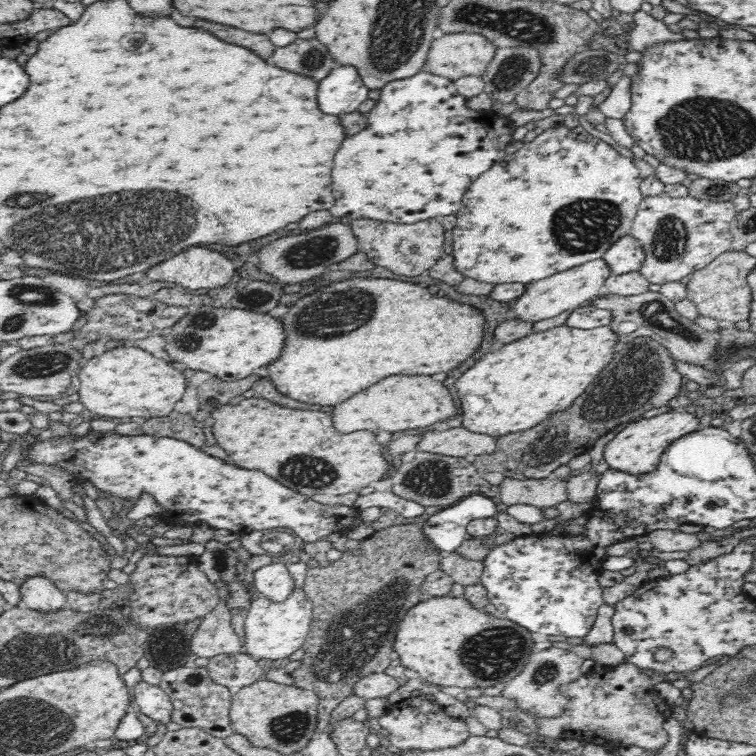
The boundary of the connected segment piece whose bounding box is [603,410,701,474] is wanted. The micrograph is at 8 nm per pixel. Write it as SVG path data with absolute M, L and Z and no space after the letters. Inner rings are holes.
M672 412L662 414L655 418L642 418L638 422L630 423L619 432L603 449L603 458L608 463L609 468L623 472L624 474L648 474L658 468L658 464L666 448L682 438L685 434L690 434L698 426L699 412Z

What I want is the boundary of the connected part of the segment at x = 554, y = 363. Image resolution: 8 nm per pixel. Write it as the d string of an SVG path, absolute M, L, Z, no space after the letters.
M563 325L544 333L531 333L517 342L504 345L496 352L486 353L456 380L462 406L461 426L474 434L485 434L496 439L538 426L546 418L554 417L574 405L611 361L617 345L618 337L612 333L610 326L580 330Z

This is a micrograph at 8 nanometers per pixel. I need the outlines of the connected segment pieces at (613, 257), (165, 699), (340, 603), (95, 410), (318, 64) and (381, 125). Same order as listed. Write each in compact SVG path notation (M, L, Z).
M631 234L621 236L603 254L604 262L616 275L639 271L644 257L640 241Z
M141 681L135 686L135 701L140 707L139 712L153 720L153 724L168 724L172 716L172 701L158 686Z
M420 522L393 525L361 540L357 551L342 551L341 558L324 569L310 564L303 590L314 611L309 636L301 648L304 651L301 665L293 673L296 678L293 685L314 691L319 696L317 733L327 731L332 710L353 694L353 684L359 678L384 673L390 666L398 622L402 622L408 610L418 603L425 576L439 569L443 555L422 528Z
M128 346L104 352L84 361L75 377L75 388L85 413L108 420L144 417L153 419L168 416L174 404L182 398L186 379L174 366L146 351Z
M298 38L286 48L276 48L270 60L280 70L290 70L294 74L302 74L304 78L314 78L316 82L326 78L337 66L330 51L317 38Z
M421 70L418 74L410 78L393 80L386 83L386 86L380 90L380 96L374 103L374 108L366 115L366 128L358 131L358 134L348 136L340 150L336 152L334 158L334 170L332 170L332 180L334 180L334 206L330 212L334 216L348 216L348 218L359 219L369 218L382 222L395 222L396 224L414 224L421 220L434 218L436 216L448 216L456 214L461 206L463 197L469 186L494 164L500 162L506 155L506 148L511 144L511 134L515 131L509 117L503 117L491 110L477 111L468 106L468 99L458 92L456 85L447 78L430 74L426 70Z

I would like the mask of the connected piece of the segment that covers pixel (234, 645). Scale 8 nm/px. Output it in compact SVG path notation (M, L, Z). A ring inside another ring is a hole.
M216 581L214 585L219 591L219 601L202 617L192 633L189 644L192 658L209 659L219 654L240 653L242 650L243 643L232 628L230 610L226 605L230 597L228 583Z

